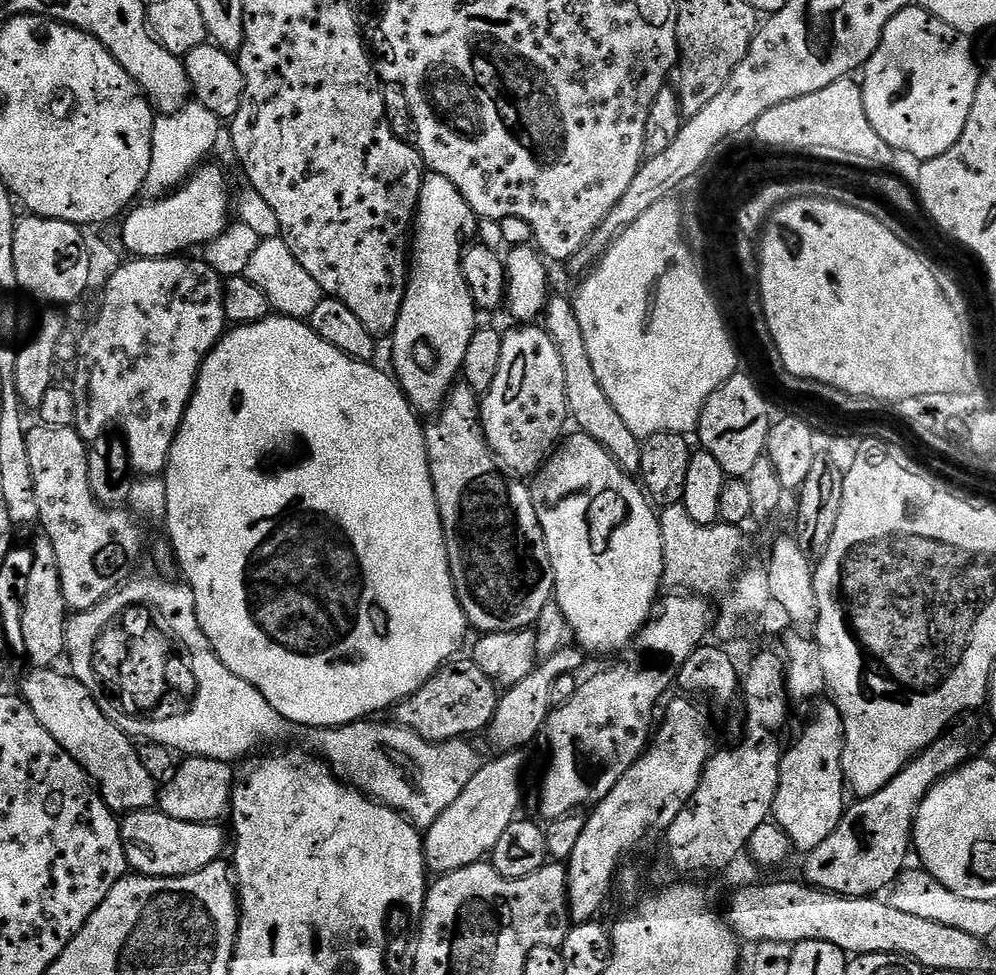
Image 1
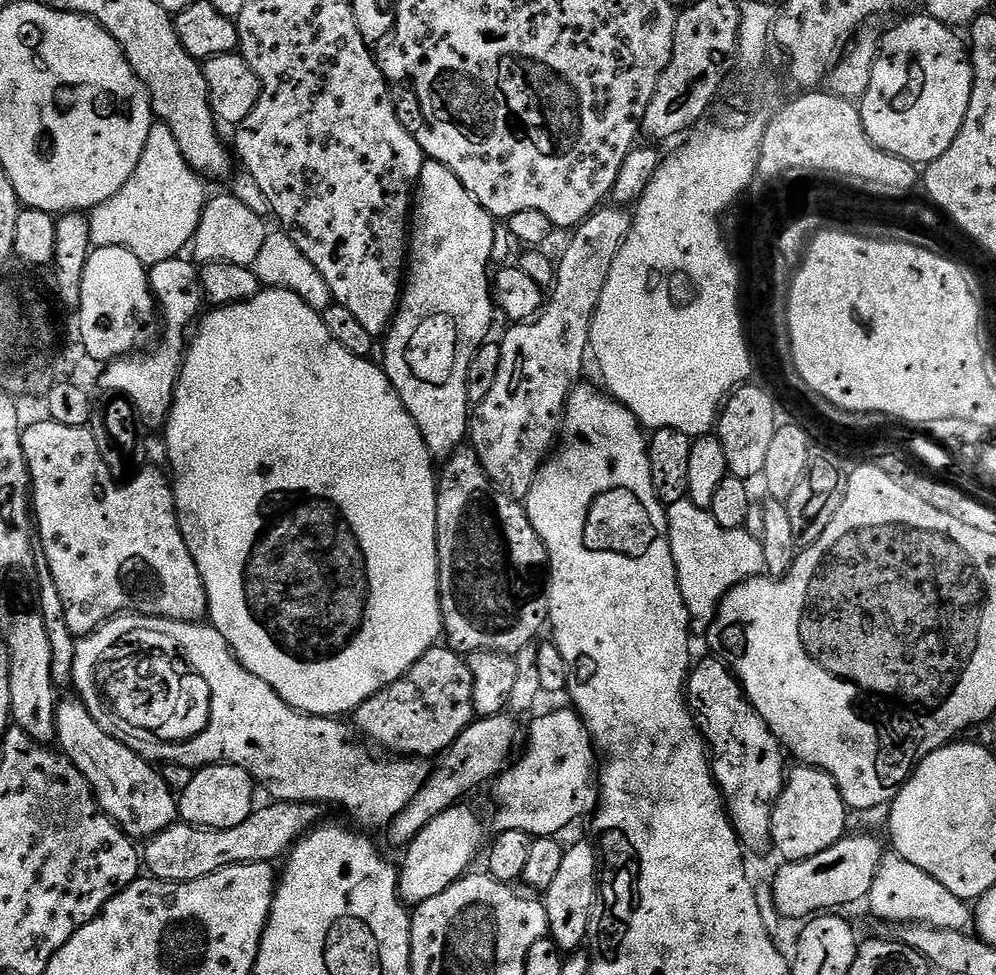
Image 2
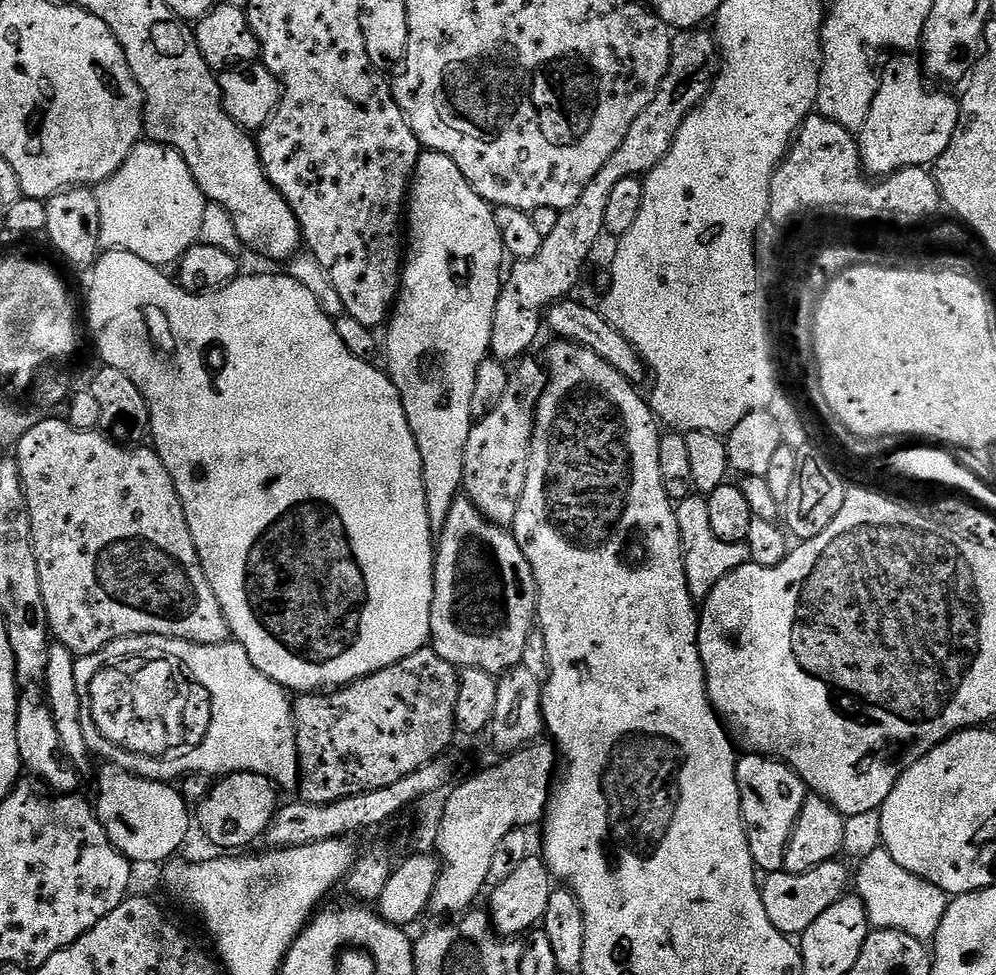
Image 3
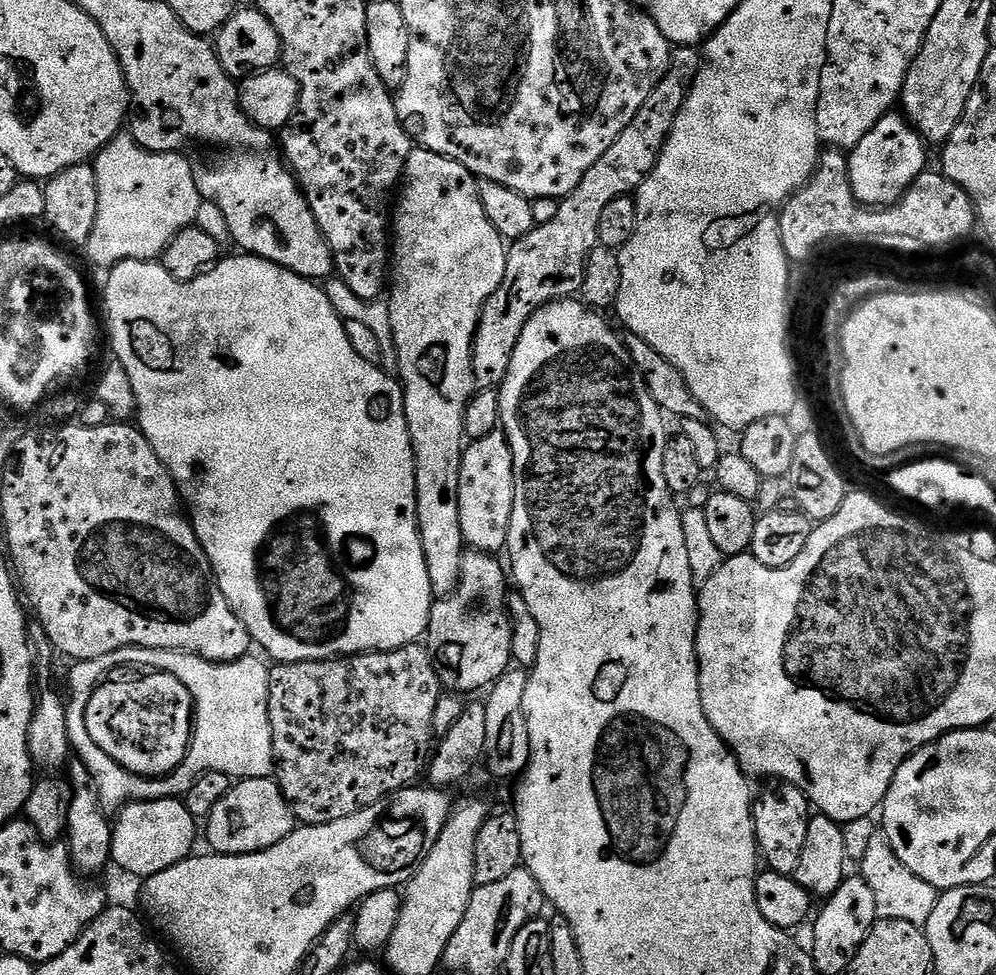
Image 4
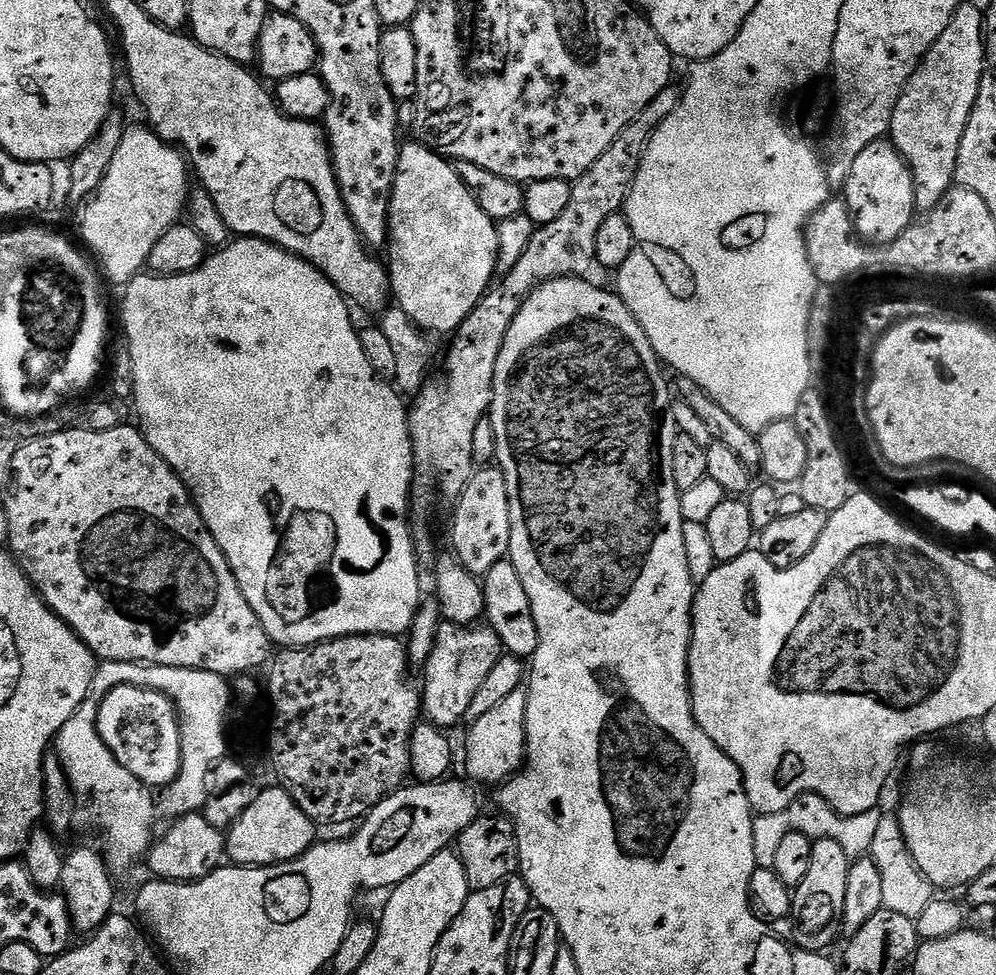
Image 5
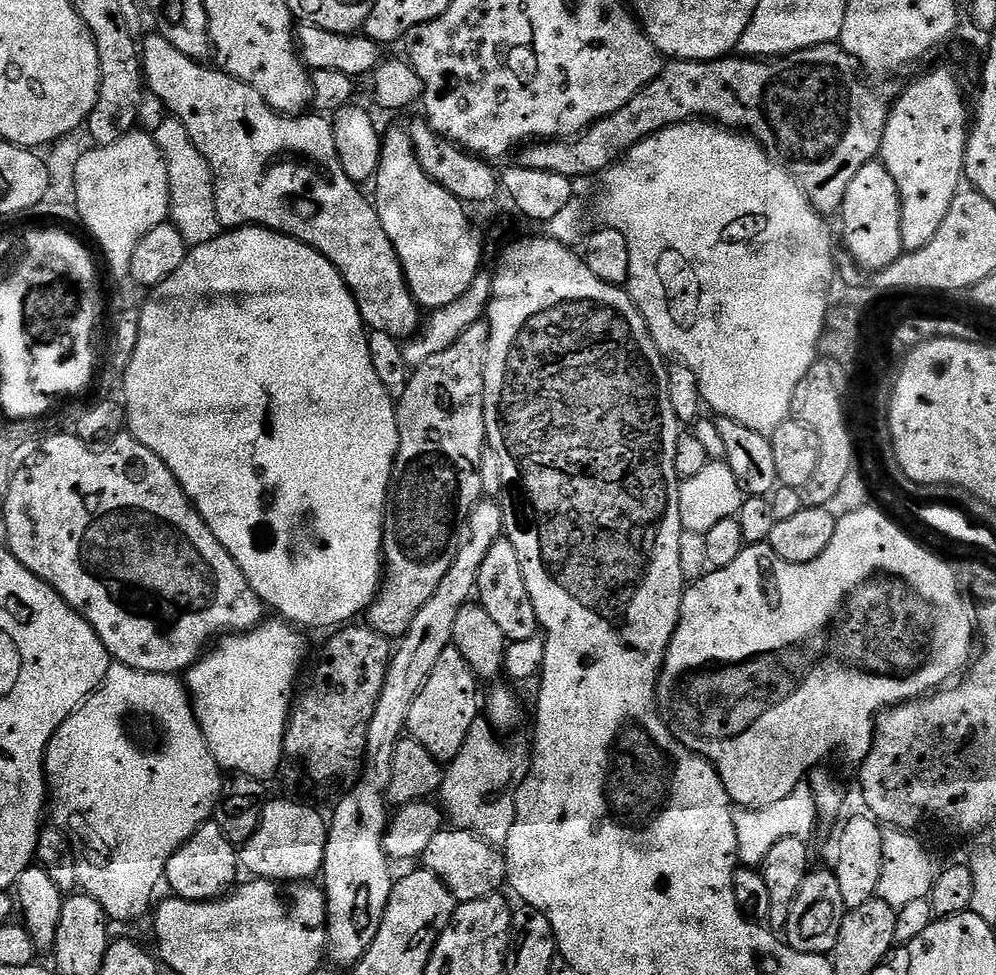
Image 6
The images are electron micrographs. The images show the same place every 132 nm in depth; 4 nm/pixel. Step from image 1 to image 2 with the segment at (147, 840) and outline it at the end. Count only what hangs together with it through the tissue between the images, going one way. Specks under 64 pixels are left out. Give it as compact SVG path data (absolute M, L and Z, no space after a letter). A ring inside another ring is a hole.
M268 802L265 808L257 807L250 814L250 818L242 822L242 826L234 826L226 830L198 828L195 824L177 822L143 845L142 864L147 871L148 868L152 871L149 873L155 879L181 884L187 880L206 878L206 874L214 874L219 868L231 864L276 862L276 859L280 855L281 859L297 840L317 827L321 819L320 812L321 809L314 804Z

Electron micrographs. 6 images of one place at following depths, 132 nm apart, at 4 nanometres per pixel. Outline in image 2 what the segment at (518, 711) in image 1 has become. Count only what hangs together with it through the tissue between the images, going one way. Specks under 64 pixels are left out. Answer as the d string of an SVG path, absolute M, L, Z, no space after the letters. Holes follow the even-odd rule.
M501 714L473 719L468 728L462 730L462 734L458 734L455 742L435 757L425 784L418 790L418 794L414 795L409 805L387 826L386 833L390 843L407 846L427 823L463 801L466 798L463 796L470 795L475 788L482 787L484 783L487 785L495 781L509 763L508 755L516 744L516 724L511 718L513 719L511 715Z

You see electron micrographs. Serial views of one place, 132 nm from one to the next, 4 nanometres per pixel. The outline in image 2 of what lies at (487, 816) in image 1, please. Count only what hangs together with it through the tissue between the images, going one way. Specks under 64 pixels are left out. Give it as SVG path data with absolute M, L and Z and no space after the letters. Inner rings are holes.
M460 802L443 811L442 814L427 823L412 839L411 843L405 847L404 852L406 854L403 862L400 862L398 878L400 900L407 907L415 908L422 902L426 902L427 899L434 898L437 894L442 894L442 891L448 889L454 881L460 879L461 876L469 871L468 866L475 858L480 846L481 848L483 847L484 828L482 822L477 814L466 805Z

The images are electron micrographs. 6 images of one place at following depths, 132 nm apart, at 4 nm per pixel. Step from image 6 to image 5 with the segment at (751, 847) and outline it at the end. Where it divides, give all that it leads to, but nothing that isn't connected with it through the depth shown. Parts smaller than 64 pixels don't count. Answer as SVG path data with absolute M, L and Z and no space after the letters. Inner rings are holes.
M804 792L786 810L757 815L752 821L754 826L754 858L757 868L771 868L774 866L774 853L778 851L778 845L782 838L790 832L797 832L807 836L809 840L833 840L846 850L850 858L864 858L871 853L874 833L878 827L881 813L873 810L866 814L854 814L853 816L839 816L834 809L826 803L821 796L813 792Z

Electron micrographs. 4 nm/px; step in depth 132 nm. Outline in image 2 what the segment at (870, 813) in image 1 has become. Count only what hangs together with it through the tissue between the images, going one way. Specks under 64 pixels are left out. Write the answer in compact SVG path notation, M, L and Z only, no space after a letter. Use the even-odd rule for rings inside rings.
M845 835L843 840L839 840L830 850L822 850L822 854L814 854L814 858L805 860L794 860L781 863L780 869L776 872L776 877L771 877L773 898L776 908L785 921L800 920L807 921L817 914L828 914L833 910L844 910L847 904L856 904L867 897L870 886L874 882L874 874L878 874L880 860L886 855L886 848L880 845L880 840L876 836L852 836Z

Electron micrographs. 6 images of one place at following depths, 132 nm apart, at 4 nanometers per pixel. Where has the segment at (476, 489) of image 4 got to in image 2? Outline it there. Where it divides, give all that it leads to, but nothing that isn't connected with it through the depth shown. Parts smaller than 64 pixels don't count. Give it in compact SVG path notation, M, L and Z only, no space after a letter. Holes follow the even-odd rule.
M601 206L587 216L569 235L572 237L569 238L560 260L558 256L556 278L551 289L553 292L550 292L550 299L540 315L527 322L513 323L504 340L499 341L502 362L498 366L498 378L494 378L490 394L486 394L486 398L482 398L482 402L475 405L471 413L470 448L475 452L485 476L513 500L523 501L527 497L536 473L557 443L564 418L564 406L568 403L568 395L574 385L581 379L584 356L586 360L586 353L590 348L592 315L596 313L602 290L606 286L606 278L610 278L616 256L630 234L632 217L631 211L620 206Z

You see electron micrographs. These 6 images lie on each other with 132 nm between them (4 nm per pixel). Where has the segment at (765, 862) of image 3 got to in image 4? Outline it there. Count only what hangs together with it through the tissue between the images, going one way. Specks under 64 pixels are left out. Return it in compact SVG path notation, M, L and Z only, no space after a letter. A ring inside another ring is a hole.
M772 782L764 793L755 797L752 820L756 824L756 847L771 871L783 876L795 877L802 846L806 846L806 830L810 819L808 797L795 784Z

